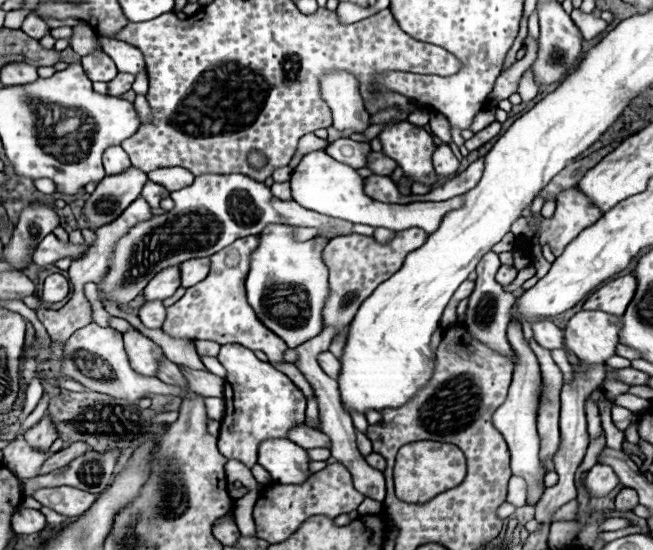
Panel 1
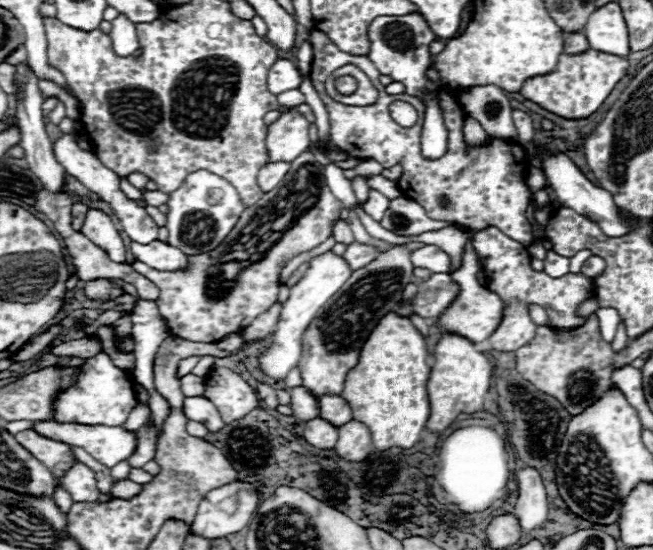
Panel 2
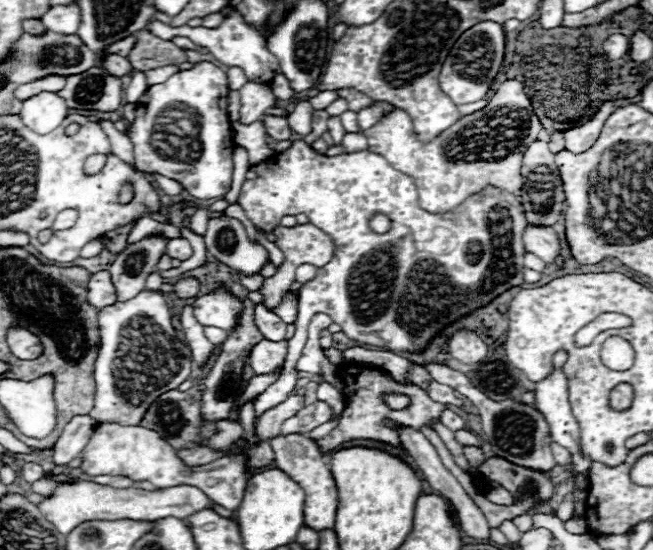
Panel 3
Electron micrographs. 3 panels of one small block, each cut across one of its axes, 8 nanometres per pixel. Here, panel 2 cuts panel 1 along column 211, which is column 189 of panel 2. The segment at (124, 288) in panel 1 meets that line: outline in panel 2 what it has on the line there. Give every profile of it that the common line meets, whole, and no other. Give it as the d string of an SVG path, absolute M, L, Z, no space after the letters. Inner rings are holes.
M206 170L188 174L182 186L170 194L168 208L168 244L180 248L188 256L204 254L220 246L226 234L230 234L230 230L236 226L240 214L244 212L244 204L238 192L224 178L210 174Z

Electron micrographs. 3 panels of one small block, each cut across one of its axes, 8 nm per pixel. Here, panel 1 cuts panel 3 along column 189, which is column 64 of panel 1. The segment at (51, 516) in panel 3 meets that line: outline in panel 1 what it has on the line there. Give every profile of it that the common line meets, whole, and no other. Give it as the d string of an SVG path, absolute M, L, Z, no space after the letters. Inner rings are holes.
M58 486L58 488L42 488L36 490L34 500L38 500L42 506L56 510L58 514L66 514L68 518L82 516L92 504L94 504L94 494L82 492L72 486Z

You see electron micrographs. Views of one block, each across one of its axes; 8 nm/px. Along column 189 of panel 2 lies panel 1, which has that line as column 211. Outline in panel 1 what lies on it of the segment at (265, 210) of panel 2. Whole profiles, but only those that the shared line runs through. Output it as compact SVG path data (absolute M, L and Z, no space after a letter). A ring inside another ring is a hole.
M258 236L238 238L238 242L210 256L210 274L196 286L188 288L176 304L166 308L166 320L162 324L162 330L176 338L214 340L218 344L242 344L250 350L262 350L268 356L270 364L284 364L284 352L288 350L288 346L256 318L256 312L246 302L244 280L250 270L250 256L258 248L258 244Z

